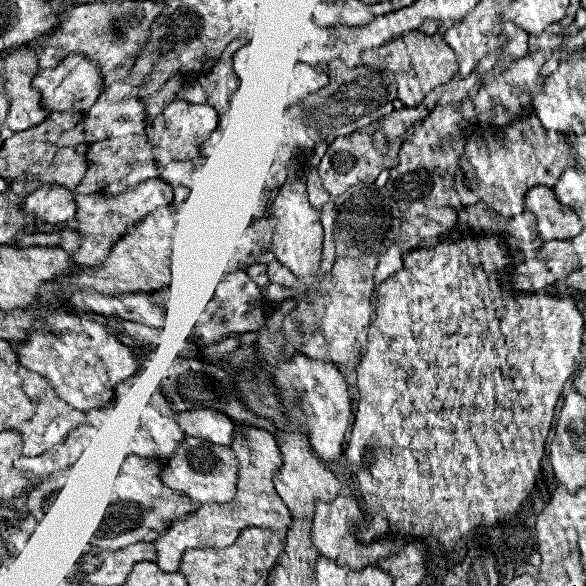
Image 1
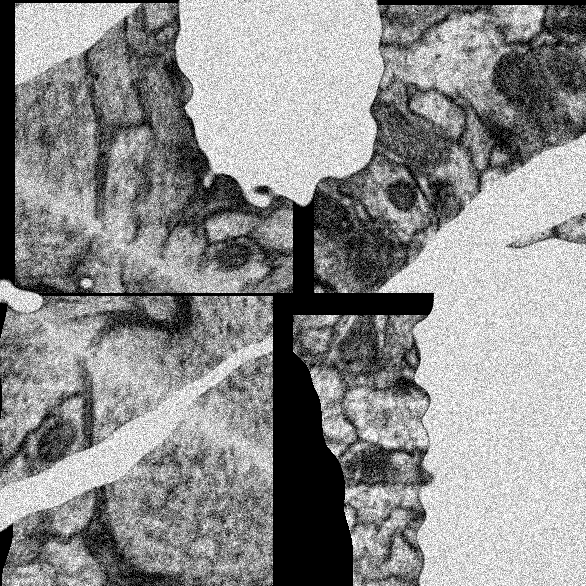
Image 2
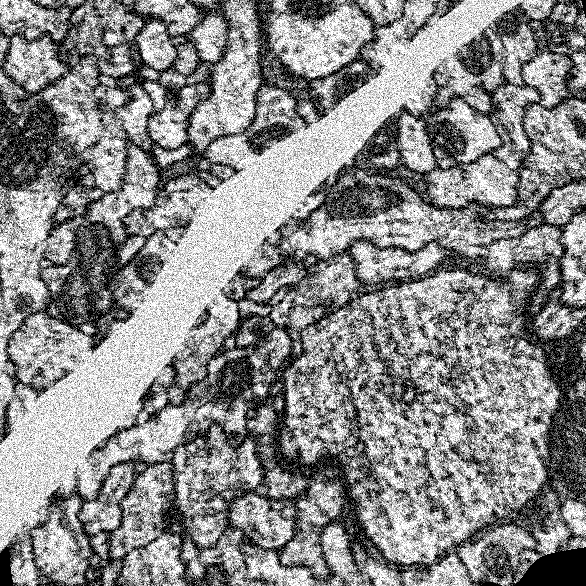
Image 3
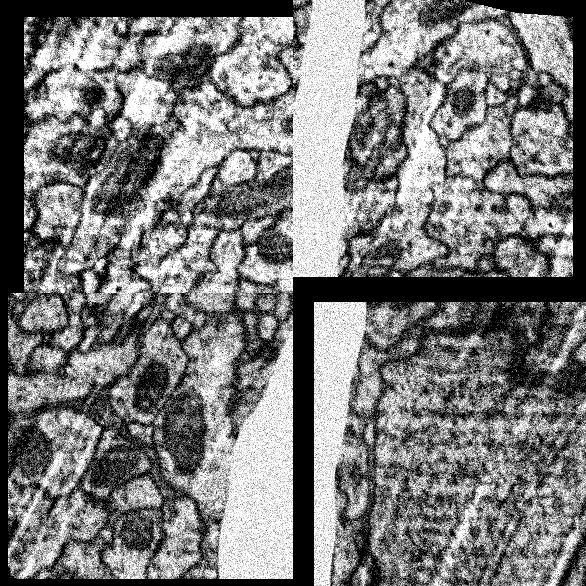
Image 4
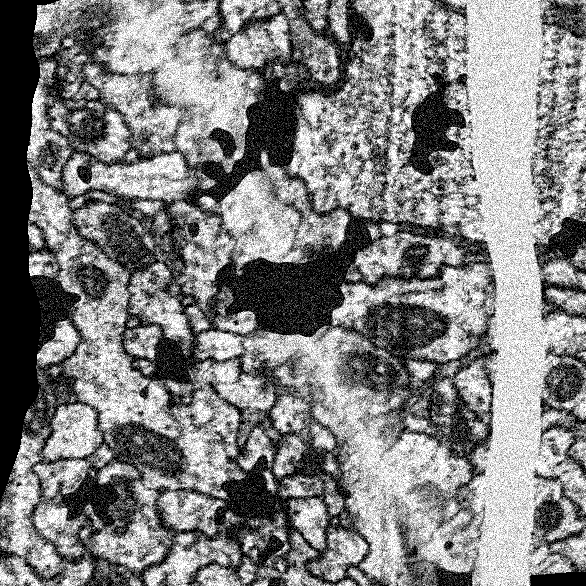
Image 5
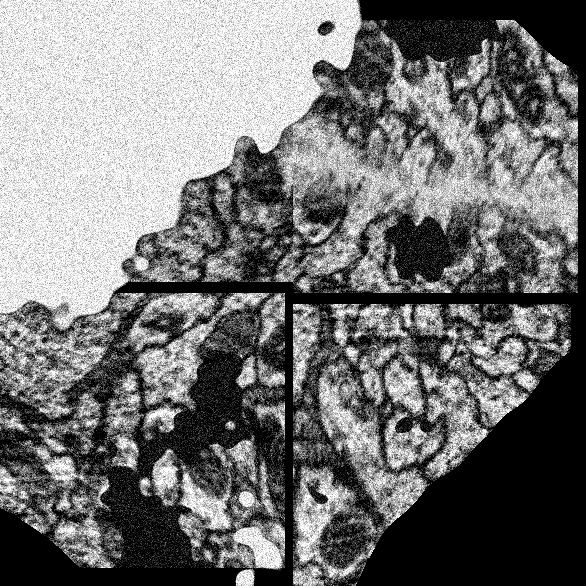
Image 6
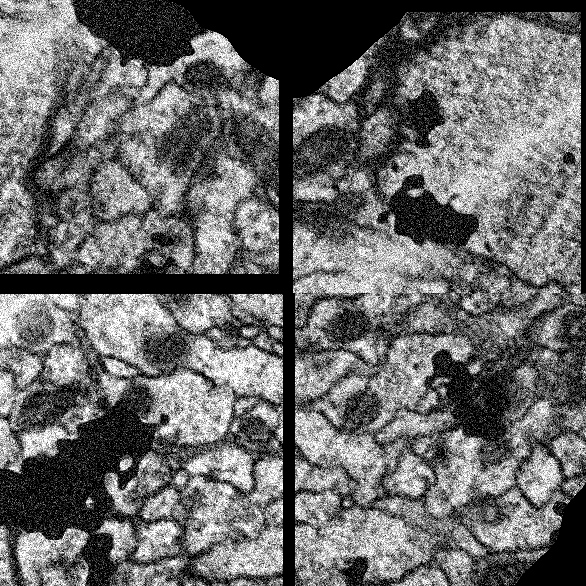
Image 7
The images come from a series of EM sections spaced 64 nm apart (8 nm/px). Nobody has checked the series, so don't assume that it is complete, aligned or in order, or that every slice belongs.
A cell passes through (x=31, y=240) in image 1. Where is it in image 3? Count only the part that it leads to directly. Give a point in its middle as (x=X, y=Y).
(x=189, y=61)

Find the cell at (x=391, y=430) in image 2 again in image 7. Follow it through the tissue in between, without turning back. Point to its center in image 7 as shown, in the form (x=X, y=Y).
(x=259, y=223)

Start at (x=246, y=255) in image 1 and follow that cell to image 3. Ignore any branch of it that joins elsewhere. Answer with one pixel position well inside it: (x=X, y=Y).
(x=227, y=113)

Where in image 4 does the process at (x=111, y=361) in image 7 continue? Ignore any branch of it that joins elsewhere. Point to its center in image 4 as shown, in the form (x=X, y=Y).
(x=142, y=433)

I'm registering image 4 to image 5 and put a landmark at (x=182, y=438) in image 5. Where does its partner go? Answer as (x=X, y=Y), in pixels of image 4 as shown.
(x=133, y=209)

